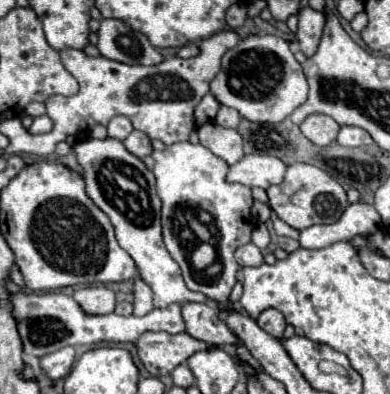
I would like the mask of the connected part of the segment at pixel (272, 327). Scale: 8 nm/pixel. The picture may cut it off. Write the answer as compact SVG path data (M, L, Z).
M271 308L271 310L265 310L259 318L257 318L257 324L269 332L271 336L275 338L281 338L283 336L283 330L285 330L285 318L283 314L279 314L279 310Z

